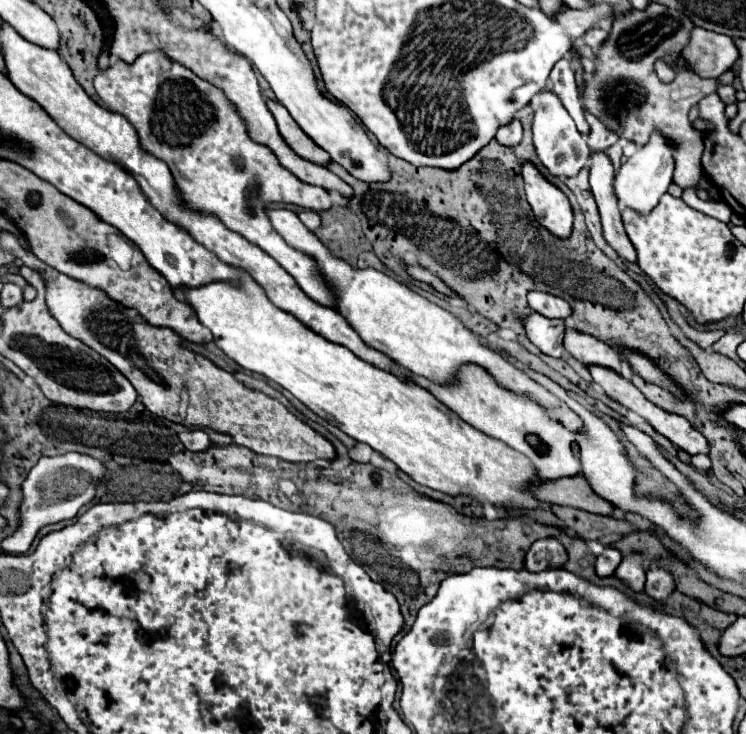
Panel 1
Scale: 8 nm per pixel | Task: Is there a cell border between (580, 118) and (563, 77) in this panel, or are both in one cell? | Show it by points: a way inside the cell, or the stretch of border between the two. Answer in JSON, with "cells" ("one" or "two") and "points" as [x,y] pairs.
{"cells":"one","points":[[569,88]]}

